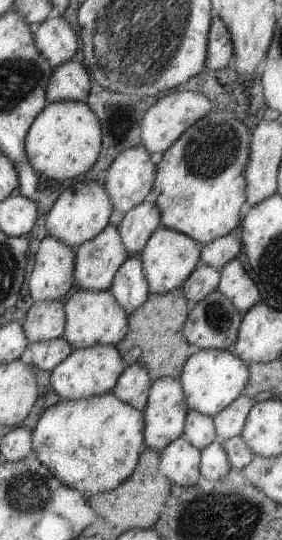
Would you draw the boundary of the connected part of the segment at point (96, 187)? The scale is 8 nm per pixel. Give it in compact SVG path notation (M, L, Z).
M102 179L83 180L74 185L65 187L56 201L52 204L46 219L45 227L47 235L50 234L70 247L76 247L89 239L92 239L97 233L100 233L106 224L108 216L112 213L113 207L105 192Z

